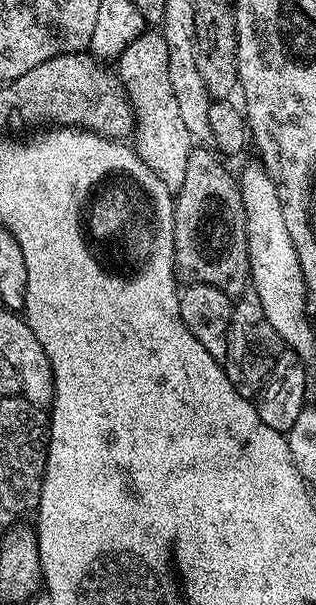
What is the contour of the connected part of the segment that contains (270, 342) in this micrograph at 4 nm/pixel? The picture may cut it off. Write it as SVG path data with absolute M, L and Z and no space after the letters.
M254 292L243 293L233 302L233 307L230 316L230 335L226 338L224 368L232 387L236 387L240 395L253 398L261 391L272 367L276 367L276 361L284 346L276 327L268 323L268 315L264 315L264 307L260 307L260 299Z

